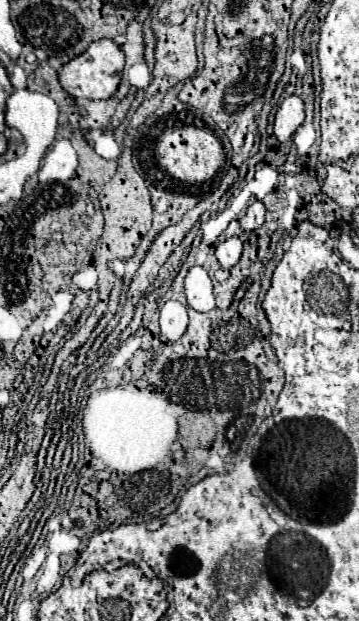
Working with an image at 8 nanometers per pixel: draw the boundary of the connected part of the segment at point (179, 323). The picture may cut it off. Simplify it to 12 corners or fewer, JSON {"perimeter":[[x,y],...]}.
{"perimeter":[[166,301],[160,309],[160,329],[178,341],[188,327],[186,307]]}

